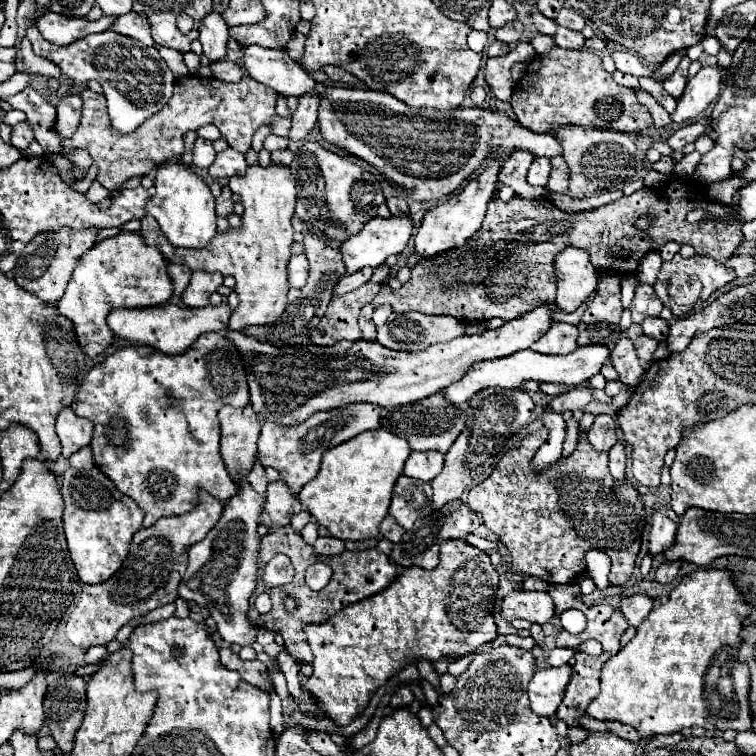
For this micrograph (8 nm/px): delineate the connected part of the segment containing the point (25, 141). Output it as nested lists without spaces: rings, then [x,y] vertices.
[[[21,122],[21,124],[13,126],[11,144],[13,144],[15,148],[21,148],[21,150],[25,150],[25,148],[27,148],[31,142],[33,142],[33,130],[29,128],[29,124]]]

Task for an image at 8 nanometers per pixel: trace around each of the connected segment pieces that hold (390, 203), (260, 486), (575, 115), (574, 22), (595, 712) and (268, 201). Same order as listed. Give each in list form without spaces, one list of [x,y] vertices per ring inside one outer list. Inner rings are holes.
[[[391,196],[391,198],[387,198],[387,208],[391,210],[391,214],[405,214],[405,212],[409,212],[409,206],[407,206],[407,202],[405,202],[405,198],[397,198],[397,196]]]
[[[257,456],[257,460],[255,460],[255,466],[251,468],[251,472],[249,472],[249,482],[253,482],[253,488],[257,490],[257,492],[261,492],[261,496],[265,496],[265,488],[267,488],[267,474],[265,474],[265,466],[261,464],[261,460],[259,460],[259,456]]]
[[[555,46],[549,54],[539,54],[529,62],[525,76],[517,82],[513,98],[511,98],[517,122],[533,132],[547,132],[553,126],[585,126],[585,128],[601,128],[615,132],[639,132],[653,126],[653,120],[645,106],[637,102],[637,96],[631,88],[625,88],[613,80],[613,76],[603,70],[601,58],[589,50],[563,50]]]
[[[563,8],[555,22],[561,24],[561,26],[567,26],[571,30],[583,30],[583,26],[585,26],[585,18],[573,8]]]
[[[711,568],[711,570],[695,570],[695,572],[691,572],[689,576],[685,576],[671,590],[669,600],[665,600],[663,604],[659,604],[657,608],[651,610],[647,620],[641,622],[641,626],[637,628],[637,634],[633,636],[633,640],[603,664],[603,668],[601,668],[601,692],[587,706],[587,714],[591,718],[597,718],[597,720],[619,720],[623,724],[629,724],[643,738],[651,738],[653,734],[673,734],[673,732],[679,732],[681,728],[691,728],[691,726],[701,726],[701,728],[709,728],[709,730],[715,730],[715,728],[719,728],[719,730],[735,730],[735,732],[753,730],[753,716],[751,716],[751,708],[749,708],[749,680],[751,678],[749,678],[747,664],[739,660],[739,648],[741,648],[739,632],[743,628],[743,620],[749,614],[751,614],[751,604],[745,602],[745,596],[737,588],[731,570],[727,570],[727,568],[721,568],[721,570]]]
[[[275,162],[269,166],[253,164],[243,176],[231,176],[229,188],[233,194],[239,194],[245,206],[243,226],[223,234],[217,232],[217,236],[197,252],[175,250],[171,258],[187,264],[191,270],[235,276],[239,284],[239,314],[231,314],[229,330],[243,330],[253,324],[273,324],[287,306],[287,262],[293,244],[291,218],[295,212],[295,178],[289,166]]]

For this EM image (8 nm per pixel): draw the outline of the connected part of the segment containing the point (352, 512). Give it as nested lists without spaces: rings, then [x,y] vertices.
[[[387,430],[363,432],[355,440],[327,450],[319,474],[301,488],[297,498],[309,510],[313,522],[325,526],[331,536],[343,542],[377,538],[379,524],[389,510],[391,490],[403,472],[409,452],[409,444]]]

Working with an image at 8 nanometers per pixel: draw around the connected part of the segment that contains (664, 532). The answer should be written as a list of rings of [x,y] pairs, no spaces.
[[[655,510],[651,514],[651,534],[649,534],[651,554],[659,554],[667,550],[675,540],[675,530],[677,530],[677,524],[671,518],[667,518],[663,512]]]

